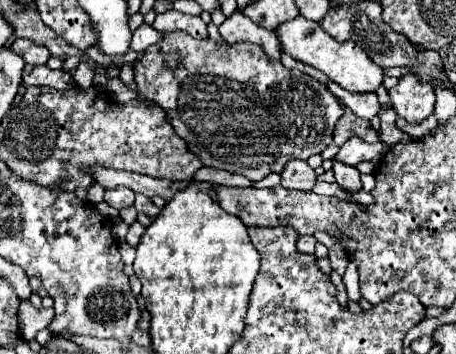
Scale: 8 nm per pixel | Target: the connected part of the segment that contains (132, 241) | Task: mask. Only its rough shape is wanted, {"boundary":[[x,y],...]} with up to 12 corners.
{"boundary":[[139,221],[129,225],[129,231],[125,235],[131,247],[139,243],[145,225],[141,225]]}

